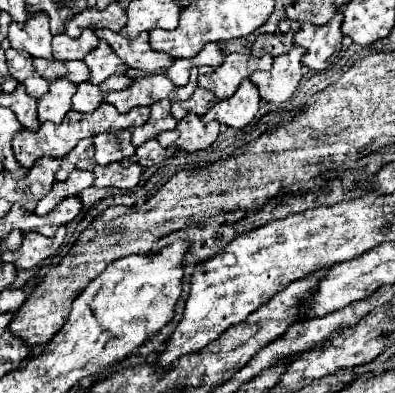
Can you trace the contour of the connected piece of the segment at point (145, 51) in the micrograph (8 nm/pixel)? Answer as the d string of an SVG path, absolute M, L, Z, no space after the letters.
M94 31L100 39L110 43L114 53L132 69L142 69L146 73L158 73L172 65L172 57L166 53L158 53L150 47L148 33L142 33L138 39L130 39L126 35L114 31Z

